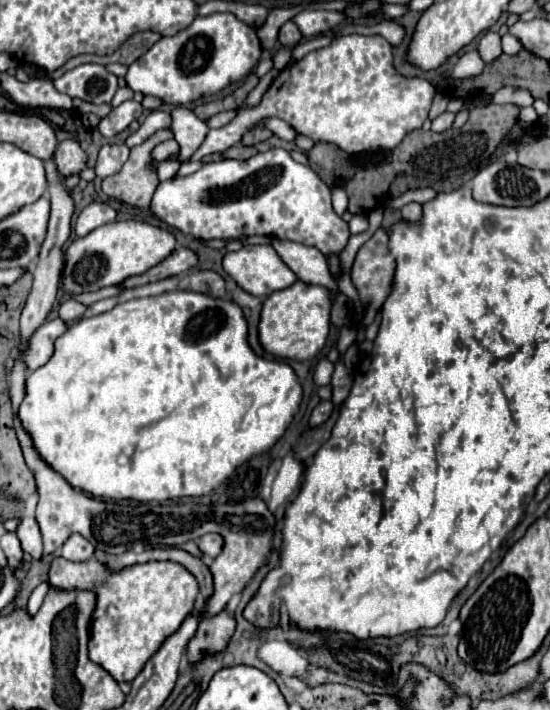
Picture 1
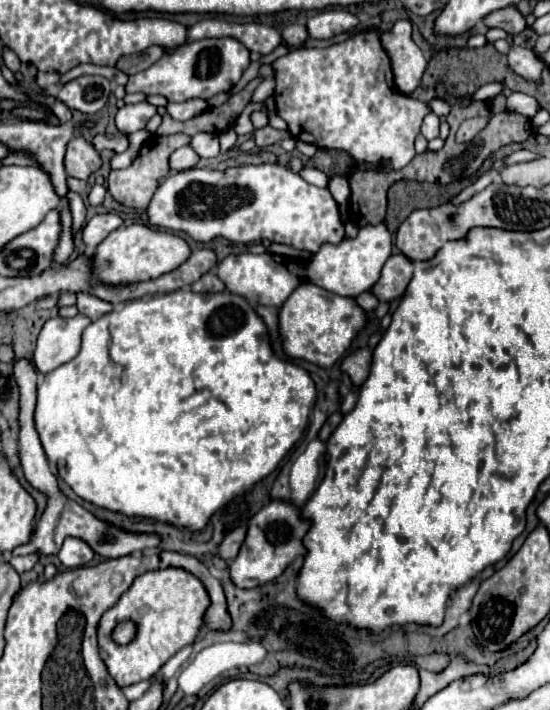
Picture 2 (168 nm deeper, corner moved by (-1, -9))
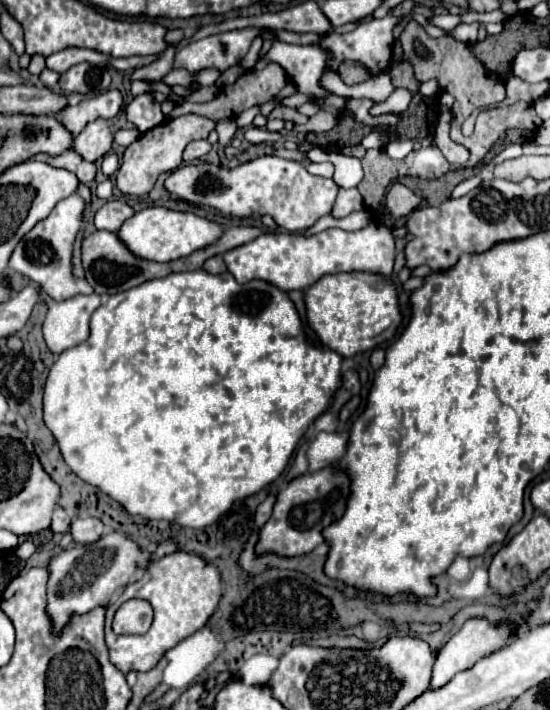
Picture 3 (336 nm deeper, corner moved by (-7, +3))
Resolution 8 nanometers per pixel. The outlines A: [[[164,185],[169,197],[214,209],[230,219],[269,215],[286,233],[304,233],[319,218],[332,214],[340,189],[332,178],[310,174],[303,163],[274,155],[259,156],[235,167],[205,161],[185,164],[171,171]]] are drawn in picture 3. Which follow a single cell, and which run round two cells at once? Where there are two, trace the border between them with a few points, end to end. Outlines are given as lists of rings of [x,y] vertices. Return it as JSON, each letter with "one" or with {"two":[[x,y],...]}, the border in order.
{"A":"one"}

